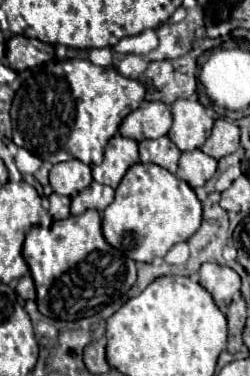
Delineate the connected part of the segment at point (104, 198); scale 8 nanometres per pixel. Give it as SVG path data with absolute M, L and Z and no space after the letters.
M96 181L90 183L90 187L86 187L84 191L80 191L70 205L70 213L72 215L80 215L86 209L96 209L96 211L104 211L114 199L114 189L100 185Z

